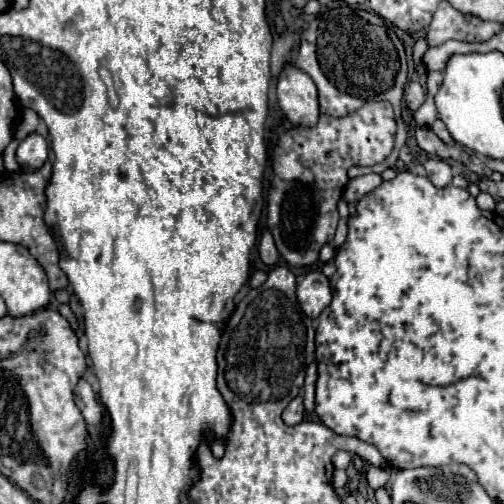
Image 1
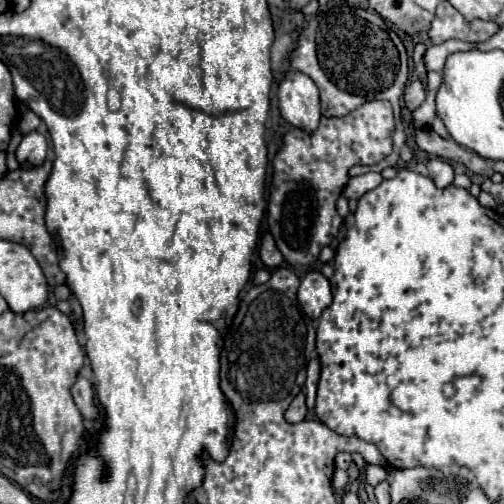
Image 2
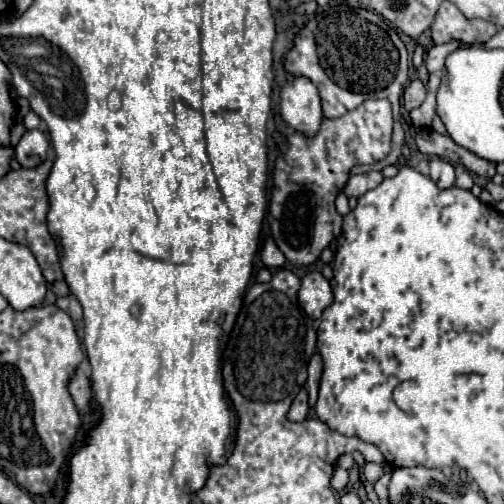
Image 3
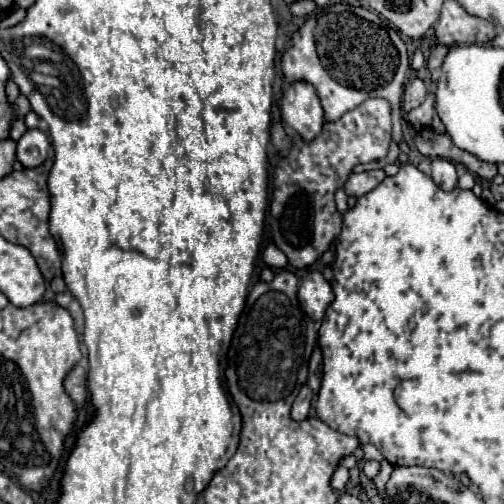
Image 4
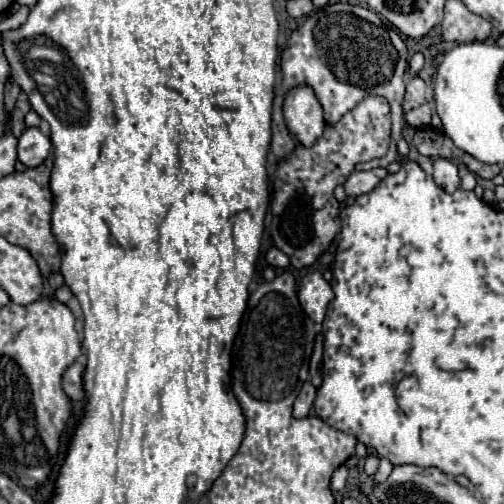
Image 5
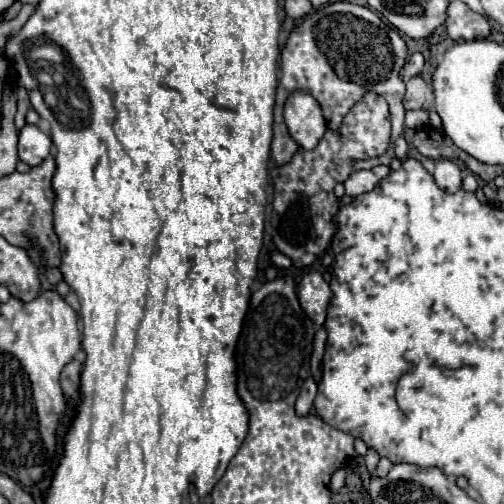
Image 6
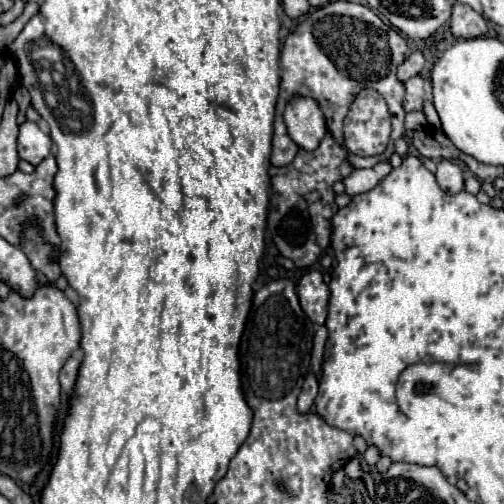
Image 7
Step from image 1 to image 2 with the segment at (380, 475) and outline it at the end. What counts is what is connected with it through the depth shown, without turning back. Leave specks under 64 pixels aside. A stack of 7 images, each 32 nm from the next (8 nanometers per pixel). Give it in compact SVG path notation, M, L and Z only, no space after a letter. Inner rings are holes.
M368 464L366 466L366 480L368 480L368 484L372 484L372 486L376 486L380 480L384 480L388 476L388 470L386 468L382 468L382 466L374 466L374 464Z

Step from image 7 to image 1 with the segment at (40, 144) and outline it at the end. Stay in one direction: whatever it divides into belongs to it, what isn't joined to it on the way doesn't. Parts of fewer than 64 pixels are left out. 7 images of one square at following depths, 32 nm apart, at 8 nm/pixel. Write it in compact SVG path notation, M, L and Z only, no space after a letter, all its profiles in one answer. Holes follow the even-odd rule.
M30 134L30 136L26 136L22 142L20 142L20 146L18 146L18 150L16 150L16 158L18 158L18 162L20 162L20 166L22 166L22 170L36 170L36 168L40 168L44 162L46 162L46 158L48 158L48 142L40 136L40 134Z

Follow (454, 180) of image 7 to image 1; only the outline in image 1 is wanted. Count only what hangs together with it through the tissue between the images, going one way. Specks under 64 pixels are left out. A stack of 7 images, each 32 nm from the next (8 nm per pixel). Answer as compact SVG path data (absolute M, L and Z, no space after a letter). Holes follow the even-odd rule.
M428 158L424 164L428 178L436 184L436 188L444 188L452 182L452 168L442 158Z

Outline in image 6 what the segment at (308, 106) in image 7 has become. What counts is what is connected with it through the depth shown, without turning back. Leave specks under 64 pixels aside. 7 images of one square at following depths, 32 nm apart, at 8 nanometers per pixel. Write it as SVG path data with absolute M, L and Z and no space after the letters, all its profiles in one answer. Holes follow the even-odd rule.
M292 92L284 106L284 120L290 136L304 150L316 148L326 132L326 120L318 102L304 92Z

